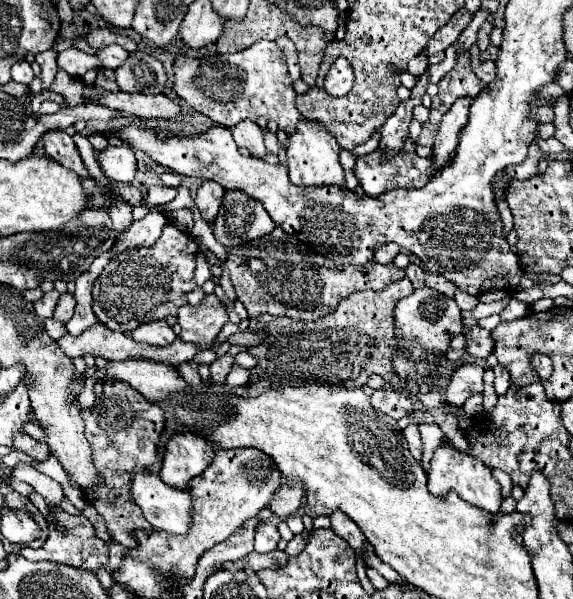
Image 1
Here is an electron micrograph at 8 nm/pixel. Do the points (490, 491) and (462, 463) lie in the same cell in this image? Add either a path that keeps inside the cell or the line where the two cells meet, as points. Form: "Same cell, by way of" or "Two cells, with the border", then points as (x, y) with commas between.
Same cell, by way of (475, 477)

